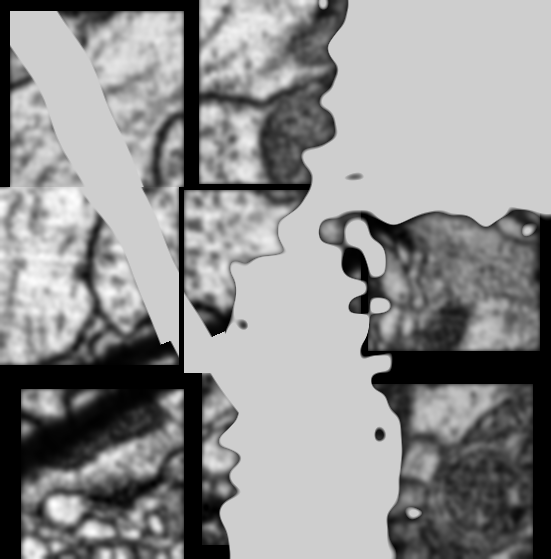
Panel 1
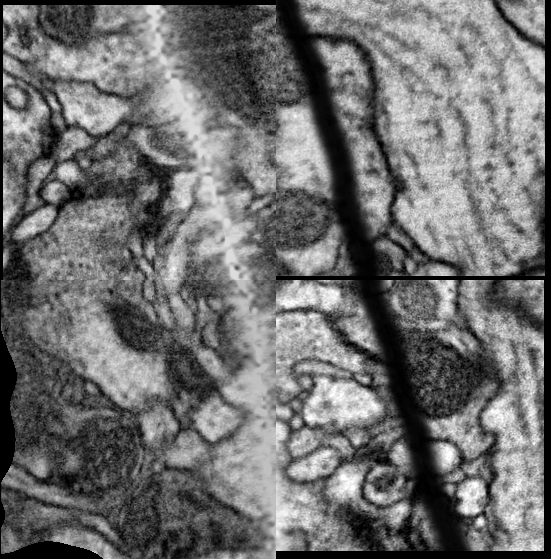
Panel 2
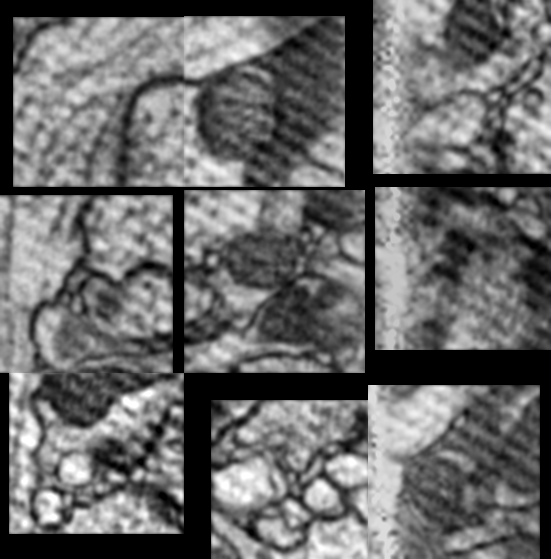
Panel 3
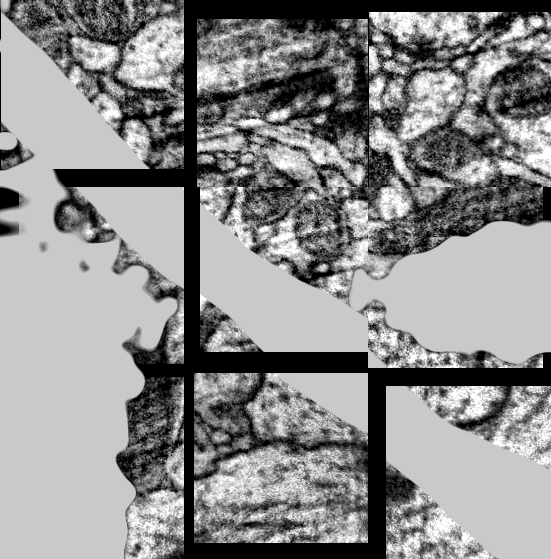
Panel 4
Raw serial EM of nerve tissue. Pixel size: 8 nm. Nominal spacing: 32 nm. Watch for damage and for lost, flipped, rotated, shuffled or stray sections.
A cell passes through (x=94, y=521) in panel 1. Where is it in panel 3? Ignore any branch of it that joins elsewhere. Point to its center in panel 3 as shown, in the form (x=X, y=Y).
(x=115, y=475)

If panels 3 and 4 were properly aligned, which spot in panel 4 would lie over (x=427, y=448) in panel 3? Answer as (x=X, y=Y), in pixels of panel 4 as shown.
(x=136, y=30)

